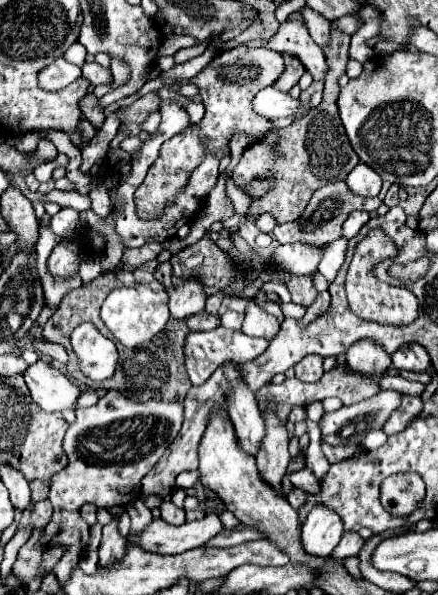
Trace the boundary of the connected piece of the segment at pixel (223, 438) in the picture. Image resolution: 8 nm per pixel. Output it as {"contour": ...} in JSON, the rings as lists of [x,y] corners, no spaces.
{"contour":[[[213,413],[207,431],[199,445],[199,471],[201,471],[201,483],[209,487],[221,503],[235,513],[235,517],[247,527],[259,527],[259,531],[267,531],[271,535],[271,543],[275,543],[295,565],[307,563],[307,567],[323,567],[327,559],[311,559],[311,555],[303,555],[303,547],[299,547],[299,519],[297,511],[287,503],[285,495],[279,495],[275,489],[271,489],[261,477],[255,467],[255,459],[251,455],[245,455],[241,451],[233,427],[229,419],[223,419],[219,413]]]}

